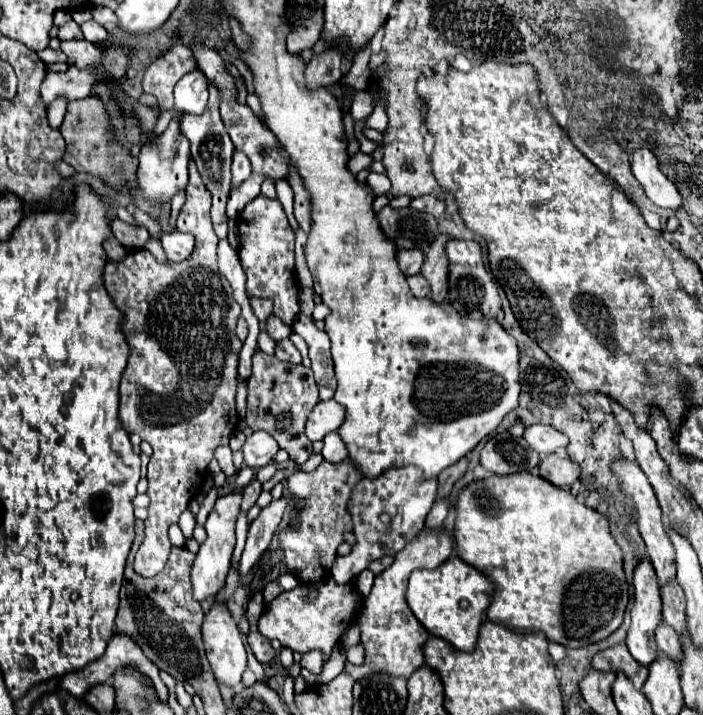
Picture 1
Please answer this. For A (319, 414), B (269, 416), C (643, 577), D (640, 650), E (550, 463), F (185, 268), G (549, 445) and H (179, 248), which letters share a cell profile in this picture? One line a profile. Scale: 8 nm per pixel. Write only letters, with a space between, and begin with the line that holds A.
A
B
C D
E
F
G
H

